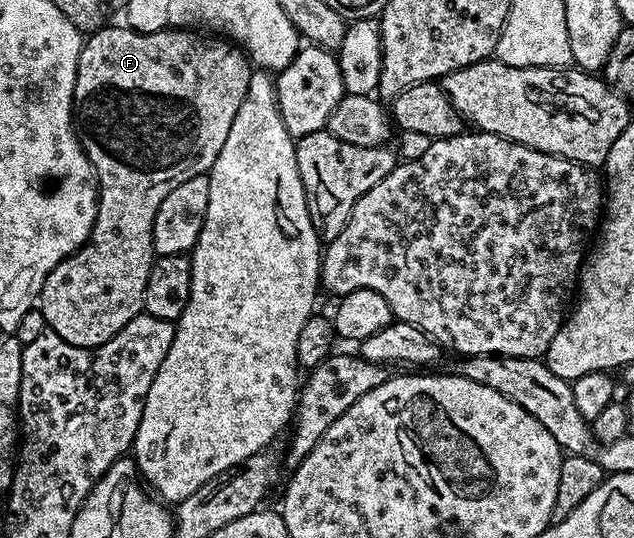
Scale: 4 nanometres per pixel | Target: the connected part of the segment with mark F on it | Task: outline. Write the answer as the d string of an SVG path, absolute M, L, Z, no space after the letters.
M126 24L120 26L104 25L103 29L96 30L83 43L83 51L77 64L77 80L75 81L75 105L73 107L73 122L77 127L79 143L95 169L95 180L99 183L99 207L91 234L87 243L77 252L73 252L45 280L37 299L37 310L43 313L46 329L52 330L61 340L86 350L105 344L129 320L133 320L143 310L145 284L149 280L151 265L157 257L153 244L153 220L157 216L157 208L161 208L161 200L177 188L177 184L185 184L185 180L193 180L193 176L201 176L210 171L213 160L217 160L217 152L221 152L221 144L225 144L225 136L229 136L229 128L233 128L233 116L237 116L237 108L241 108L241 100L245 100L245 92L249 88L249 80L253 73L252 63L246 53L236 43L222 36L208 36L203 32L196 32L190 28L168 28L158 30L152 34L142 34L131 29Z

